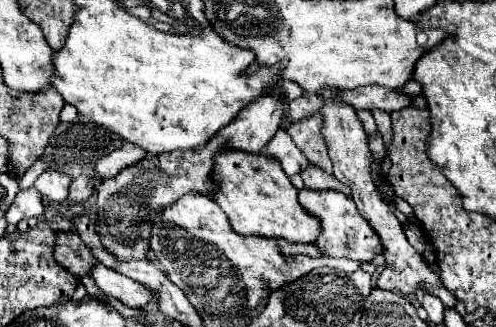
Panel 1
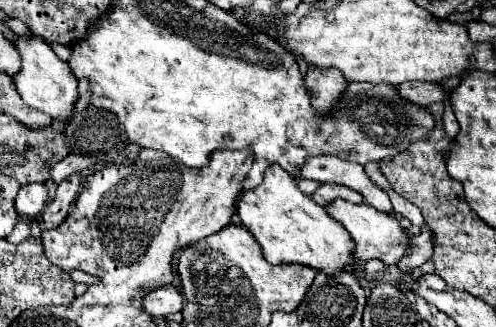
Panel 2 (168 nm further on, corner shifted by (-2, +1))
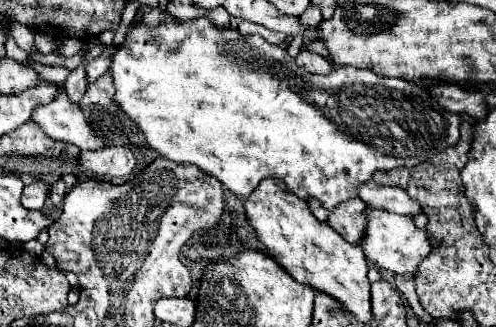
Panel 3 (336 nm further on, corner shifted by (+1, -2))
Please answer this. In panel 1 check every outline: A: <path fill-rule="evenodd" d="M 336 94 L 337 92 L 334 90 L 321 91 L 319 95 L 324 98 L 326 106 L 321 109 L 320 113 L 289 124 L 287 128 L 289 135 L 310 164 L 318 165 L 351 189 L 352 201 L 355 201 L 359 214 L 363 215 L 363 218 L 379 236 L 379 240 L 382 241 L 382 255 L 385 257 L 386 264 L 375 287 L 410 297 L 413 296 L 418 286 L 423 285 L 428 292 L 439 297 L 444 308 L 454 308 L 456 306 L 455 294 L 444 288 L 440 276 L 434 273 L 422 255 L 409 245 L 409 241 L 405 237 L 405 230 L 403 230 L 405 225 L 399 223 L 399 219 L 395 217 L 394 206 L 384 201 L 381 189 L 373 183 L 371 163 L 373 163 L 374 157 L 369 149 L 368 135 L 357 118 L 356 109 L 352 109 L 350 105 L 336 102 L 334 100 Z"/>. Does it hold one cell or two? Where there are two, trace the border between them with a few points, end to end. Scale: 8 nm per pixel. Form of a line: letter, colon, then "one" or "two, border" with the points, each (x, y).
A: two, border (320, 113), (323, 119), (321, 132), (334, 175)

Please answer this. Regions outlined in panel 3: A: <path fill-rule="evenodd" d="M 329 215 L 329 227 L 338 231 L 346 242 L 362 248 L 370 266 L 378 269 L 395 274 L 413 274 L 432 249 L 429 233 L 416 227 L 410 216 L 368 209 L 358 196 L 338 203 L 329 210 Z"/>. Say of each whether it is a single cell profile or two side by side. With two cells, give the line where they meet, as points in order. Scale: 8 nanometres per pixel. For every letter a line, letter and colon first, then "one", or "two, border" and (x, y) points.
A: two, border (367, 208), (362, 212), (365, 226), (358, 244)

